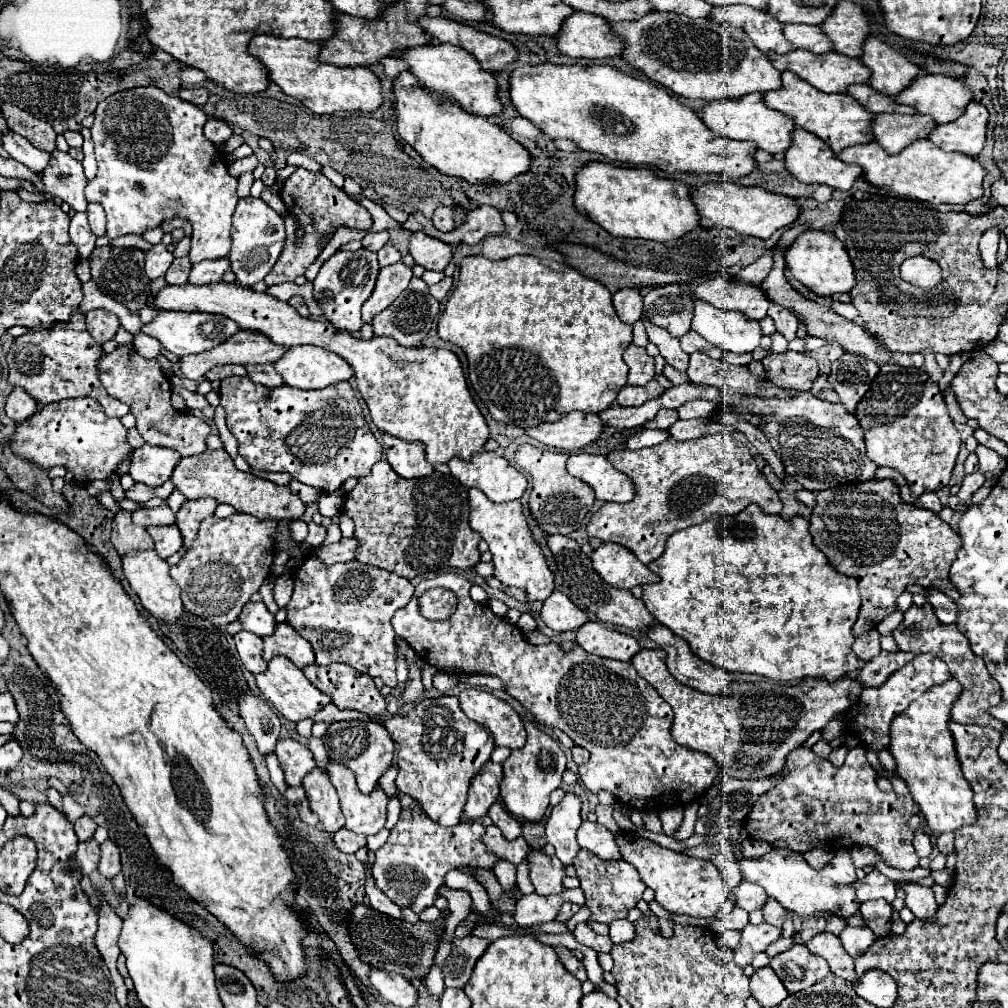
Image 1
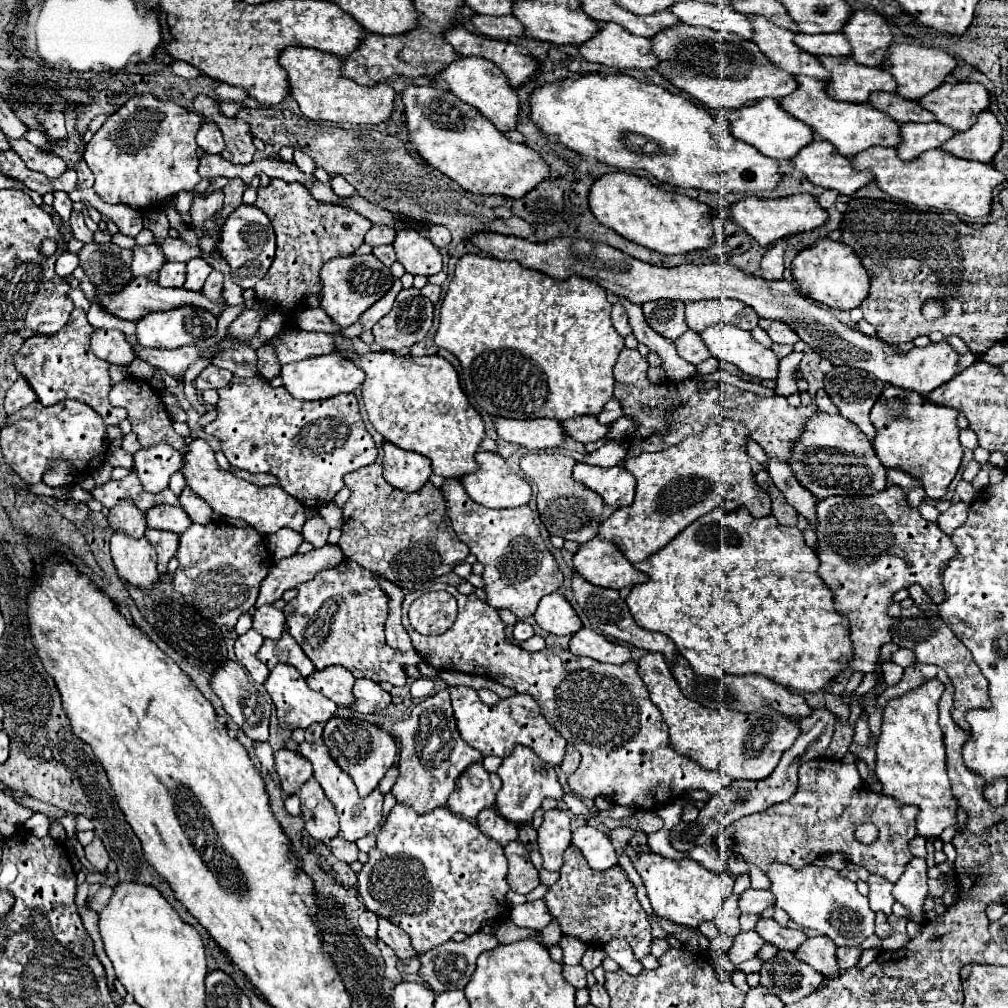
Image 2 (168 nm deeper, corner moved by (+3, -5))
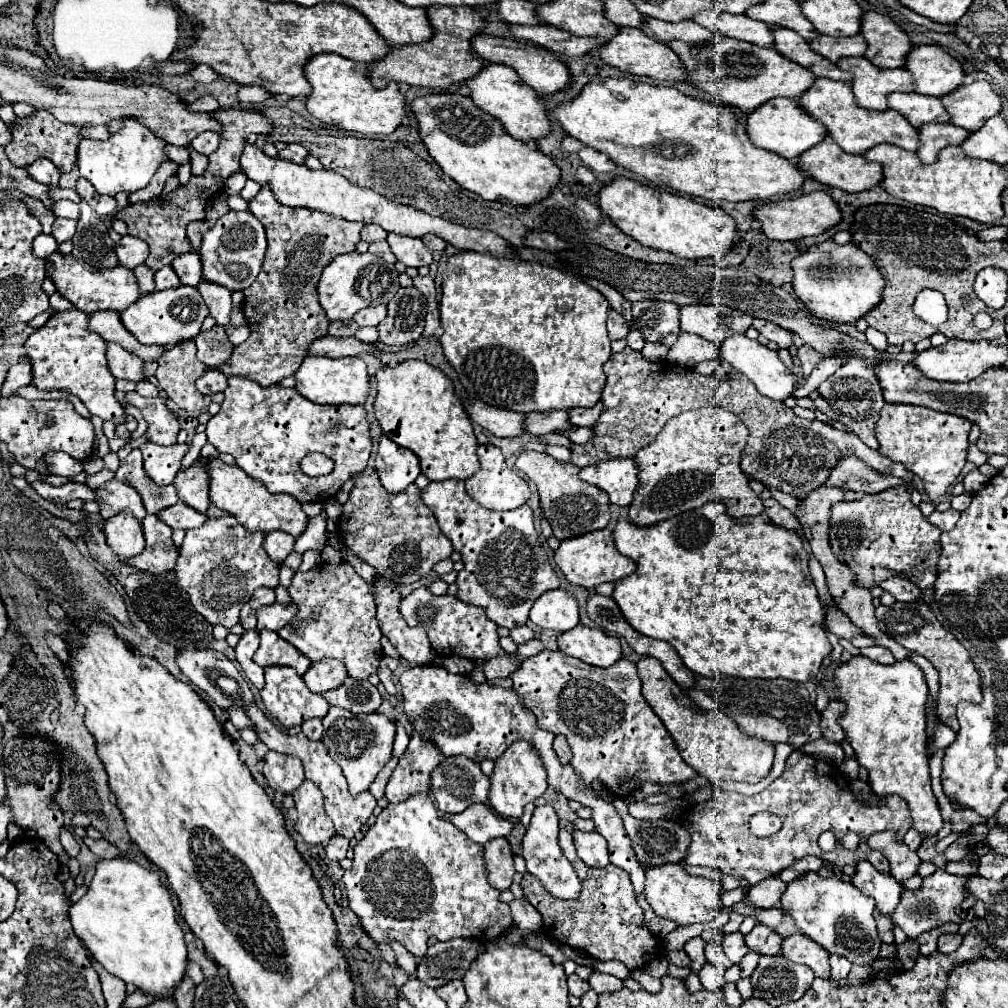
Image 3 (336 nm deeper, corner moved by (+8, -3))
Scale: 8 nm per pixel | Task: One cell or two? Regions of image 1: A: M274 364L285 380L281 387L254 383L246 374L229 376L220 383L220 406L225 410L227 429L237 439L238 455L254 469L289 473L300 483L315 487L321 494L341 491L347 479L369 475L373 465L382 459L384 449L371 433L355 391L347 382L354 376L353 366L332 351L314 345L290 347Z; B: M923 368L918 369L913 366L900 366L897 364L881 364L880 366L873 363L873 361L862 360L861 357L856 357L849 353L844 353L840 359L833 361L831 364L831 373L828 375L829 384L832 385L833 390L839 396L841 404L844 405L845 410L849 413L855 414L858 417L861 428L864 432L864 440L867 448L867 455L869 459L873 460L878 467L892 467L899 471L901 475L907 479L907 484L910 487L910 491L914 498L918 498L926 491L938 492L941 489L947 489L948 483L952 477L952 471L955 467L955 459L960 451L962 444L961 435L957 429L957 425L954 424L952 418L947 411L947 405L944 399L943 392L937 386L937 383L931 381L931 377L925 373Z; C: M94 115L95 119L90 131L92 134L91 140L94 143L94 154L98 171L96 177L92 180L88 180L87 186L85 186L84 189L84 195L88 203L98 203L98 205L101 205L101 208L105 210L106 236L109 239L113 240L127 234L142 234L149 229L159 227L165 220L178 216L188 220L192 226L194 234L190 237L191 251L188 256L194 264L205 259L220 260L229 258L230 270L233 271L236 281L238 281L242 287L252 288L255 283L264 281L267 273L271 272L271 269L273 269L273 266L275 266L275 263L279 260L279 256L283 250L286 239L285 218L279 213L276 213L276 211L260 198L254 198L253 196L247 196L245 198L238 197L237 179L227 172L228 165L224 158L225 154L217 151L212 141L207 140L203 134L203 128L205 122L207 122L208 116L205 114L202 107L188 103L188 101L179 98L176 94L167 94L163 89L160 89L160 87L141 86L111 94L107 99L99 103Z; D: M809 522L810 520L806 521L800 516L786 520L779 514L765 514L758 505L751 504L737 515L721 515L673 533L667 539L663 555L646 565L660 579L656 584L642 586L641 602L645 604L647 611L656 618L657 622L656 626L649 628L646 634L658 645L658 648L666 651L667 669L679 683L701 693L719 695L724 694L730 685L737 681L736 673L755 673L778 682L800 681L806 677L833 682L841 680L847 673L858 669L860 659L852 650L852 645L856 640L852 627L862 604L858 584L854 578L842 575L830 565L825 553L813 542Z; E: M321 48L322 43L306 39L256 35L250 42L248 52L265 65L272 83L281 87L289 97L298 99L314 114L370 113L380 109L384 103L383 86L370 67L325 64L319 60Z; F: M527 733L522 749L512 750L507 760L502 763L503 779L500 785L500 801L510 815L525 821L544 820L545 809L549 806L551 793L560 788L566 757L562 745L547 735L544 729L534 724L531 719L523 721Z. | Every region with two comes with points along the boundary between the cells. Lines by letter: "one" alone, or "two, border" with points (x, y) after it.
A: two, border (346, 381), (342, 380), (315, 390), (306, 390), (285, 384)
B: two, border (880, 366), (867, 392), (857, 404), (855, 413)
C: two, border (240, 198), (232, 212), (229, 257)
D: two, border (657, 623), (663, 624), (680, 636), (694, 655), (734, 674)
E: one
F: one

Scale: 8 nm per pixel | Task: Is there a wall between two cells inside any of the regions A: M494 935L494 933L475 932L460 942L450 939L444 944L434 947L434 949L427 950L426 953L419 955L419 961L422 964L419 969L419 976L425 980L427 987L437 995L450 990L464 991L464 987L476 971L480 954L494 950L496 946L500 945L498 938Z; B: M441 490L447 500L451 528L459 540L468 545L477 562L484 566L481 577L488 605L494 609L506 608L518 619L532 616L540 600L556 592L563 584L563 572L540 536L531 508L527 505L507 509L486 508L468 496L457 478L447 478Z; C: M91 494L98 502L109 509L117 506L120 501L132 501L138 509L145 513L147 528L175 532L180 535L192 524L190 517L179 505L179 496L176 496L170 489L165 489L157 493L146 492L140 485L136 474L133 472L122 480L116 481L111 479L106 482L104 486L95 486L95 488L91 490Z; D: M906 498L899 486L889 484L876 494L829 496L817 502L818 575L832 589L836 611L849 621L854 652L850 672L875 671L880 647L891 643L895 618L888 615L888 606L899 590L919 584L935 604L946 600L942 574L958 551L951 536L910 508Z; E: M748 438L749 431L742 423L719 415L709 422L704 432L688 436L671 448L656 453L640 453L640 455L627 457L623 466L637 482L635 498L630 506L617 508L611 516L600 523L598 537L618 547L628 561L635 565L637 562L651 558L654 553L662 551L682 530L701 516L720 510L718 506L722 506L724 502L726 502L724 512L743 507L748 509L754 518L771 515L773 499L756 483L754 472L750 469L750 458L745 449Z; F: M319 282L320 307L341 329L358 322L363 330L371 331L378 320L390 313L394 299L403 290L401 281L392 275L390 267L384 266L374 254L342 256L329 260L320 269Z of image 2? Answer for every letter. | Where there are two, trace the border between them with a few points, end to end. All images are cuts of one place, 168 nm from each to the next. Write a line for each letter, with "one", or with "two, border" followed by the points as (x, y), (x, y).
A: one
B: one
C: two, border (179, 505), (158, 504), (151, 507), (145, 513)
D: one
E: one
F: two, border (395, 278), (387, 291), (358, 319), (358, 323)

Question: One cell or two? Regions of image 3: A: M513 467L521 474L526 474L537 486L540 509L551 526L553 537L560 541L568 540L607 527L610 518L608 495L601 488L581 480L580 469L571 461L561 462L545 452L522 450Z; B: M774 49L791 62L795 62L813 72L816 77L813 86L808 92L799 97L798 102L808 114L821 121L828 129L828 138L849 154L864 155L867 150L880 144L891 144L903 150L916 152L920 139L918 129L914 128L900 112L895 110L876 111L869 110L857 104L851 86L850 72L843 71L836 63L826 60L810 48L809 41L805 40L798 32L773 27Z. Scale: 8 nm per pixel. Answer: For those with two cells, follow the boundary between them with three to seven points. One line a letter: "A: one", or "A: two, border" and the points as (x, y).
A: one
B: two, border (816, 77), (823, 76), (850, 83)

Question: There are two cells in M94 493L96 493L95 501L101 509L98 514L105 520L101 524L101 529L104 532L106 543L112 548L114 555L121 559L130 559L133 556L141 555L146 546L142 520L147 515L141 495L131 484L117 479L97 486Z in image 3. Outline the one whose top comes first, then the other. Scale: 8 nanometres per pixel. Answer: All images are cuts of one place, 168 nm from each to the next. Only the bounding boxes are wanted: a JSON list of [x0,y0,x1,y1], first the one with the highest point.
[[94,479,147,521],[101,511,146,559]]

